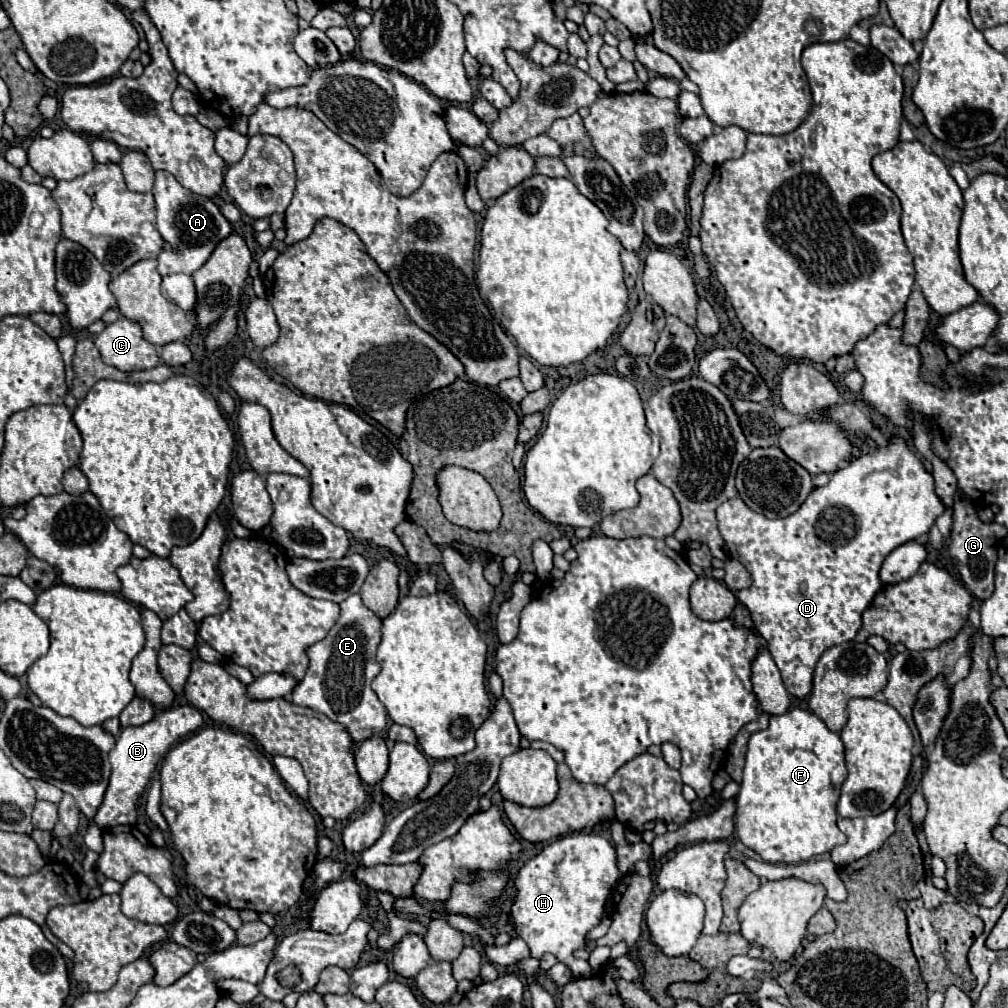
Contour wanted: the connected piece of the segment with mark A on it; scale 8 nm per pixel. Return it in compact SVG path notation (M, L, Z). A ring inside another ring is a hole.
M164 170L156 172L152 194L156 198L156 228L164 236L164 240L168 240L172 246L178 248L176 254L162 252L158 256L160 276L196 272L208 260L216 244L234 232L232 224L222 216L220 208L210 198L192 196L188 190L184 190L178 184L178 180L170 172L164 172Z

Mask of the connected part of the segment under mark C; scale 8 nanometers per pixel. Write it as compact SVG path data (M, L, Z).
M124 316L108 324L94 338L94 344L106 364L124 372L148 370L160 364L156 346L142 336L142 328L136 322Z

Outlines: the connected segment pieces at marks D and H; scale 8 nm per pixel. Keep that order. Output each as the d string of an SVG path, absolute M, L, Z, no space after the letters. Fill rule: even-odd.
M892 436L888 440L886 446L876 446L876 448L870 448L868 452L862 452L860 450L860 456L852 458L848 462L848 466L844 468L838 468L830 482L826 486L818 486L810 492L810 496L806 498L806 502L790 516L786 518L776 518L776 520L770 520L758 512L752 512L744 502L742 498L730 498L726 500L724 504L720 504L716 508L716 520L718 520L718 528L720 528L720 534L722 538L726 540L726 548L728 548L728 554L730 558L736 558L740 564L746 566L746 570L752 574L752 586L746 588L746 590L740 590L736 592L736 598L740 600L742 606L748 608L750 612L750 618L754 622L754 628L766 638L768 642L768 650L782 674L782 680L784 680L784 686L788 690L788 694L796 696L796 698L804 698L810 694L812 690L812 672L814 672L814 666L818 662L818 658L822 656L822 652L834 644L842 644L842 642L850 642L854 640L854 636L858 634L858 630L862 628L862 612L870 606L870 602L874 600L876 592L882 588L882 580L880 580L880 566L884 562L884 558L900 544L908 542L908 540L916 540L924 534L928 534L930 526L934 524L934 520L944 514L946 506L944 502L938 498L938 494L934 492L934 476L924 468L922 460L908 448L906 440L904 438L898 438L898 436Z
M568 834L558 838L556 842L548 844L540 854L530 858L514 878L516 896L510 908L510 922L514 926L514 936L522 938L528 944L532 958L542 960L544 954L554 954L558 962L570 968L574 978L588 978L592 974L592 968L586 960L576 958L574 950L586 948L588 944L586 934L600 924L604 902L610 896L612 888L618 884L618 880L620 872L616 868L616 852L606 838L596 834Z

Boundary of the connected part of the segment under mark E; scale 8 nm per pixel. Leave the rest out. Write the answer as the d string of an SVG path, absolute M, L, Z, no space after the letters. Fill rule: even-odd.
M354 594L354 602L342 602L340 618L330 628L328 636L308 648L310 666L306 676L292 690L294 704L308 706L344 724L354 742L362 742L386 730L386 708L370 688L380 672L380 664L376 662L376 648L382 640L380 630L382 620L364 606L360 594Z

